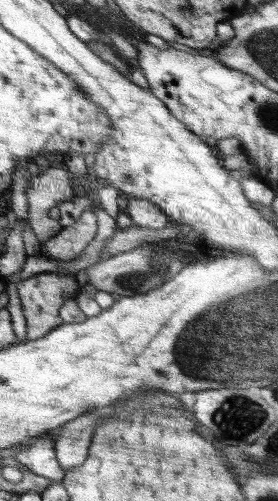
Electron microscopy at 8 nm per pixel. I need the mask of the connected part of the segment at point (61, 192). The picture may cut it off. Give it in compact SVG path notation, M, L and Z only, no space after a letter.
M52 158L51 165L48 170L42 170L38 176L34 176L30 180L30 188L26 190L26 198L28 198L28 224L32 227L34 234L38 237L38 241L41 243L48 241L53 236L56 236L58 232L63 228L61 222L48 218L50 208L58 206L58 204L69 201L70 198L76 196L74 189L72 189L72 175L68 171L68 167L64 163L60 163L61 158Z

